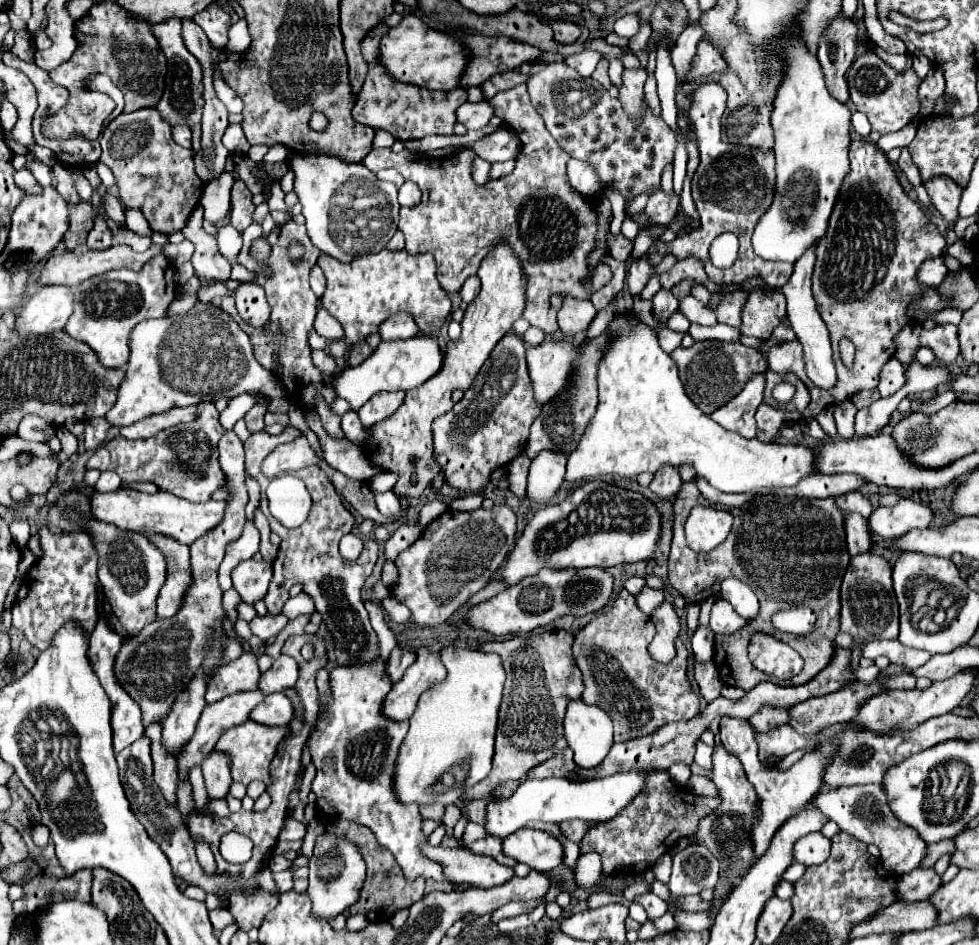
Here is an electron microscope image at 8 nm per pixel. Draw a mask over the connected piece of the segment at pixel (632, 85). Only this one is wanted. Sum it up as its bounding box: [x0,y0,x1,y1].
[619,69,647,115]

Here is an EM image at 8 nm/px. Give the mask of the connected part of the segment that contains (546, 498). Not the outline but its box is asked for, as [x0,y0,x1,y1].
[527,451,567,505]

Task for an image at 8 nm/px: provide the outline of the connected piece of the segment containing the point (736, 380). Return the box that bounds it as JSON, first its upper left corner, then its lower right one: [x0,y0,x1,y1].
[671,341,767,413]

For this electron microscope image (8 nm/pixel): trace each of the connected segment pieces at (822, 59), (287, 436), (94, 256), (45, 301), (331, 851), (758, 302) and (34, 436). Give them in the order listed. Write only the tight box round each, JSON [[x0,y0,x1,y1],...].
[[817,13,859,103],[245,427,301,517],[39,245,163,287],[13,287,73,335],[309,833,365,917],[741,291,785,341],[19,415,55,443]]

